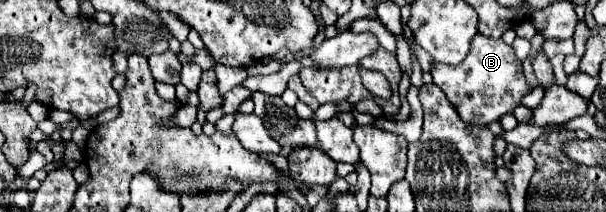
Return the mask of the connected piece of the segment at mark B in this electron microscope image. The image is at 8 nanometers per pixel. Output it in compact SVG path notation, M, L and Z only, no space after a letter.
M476 35L470 45L470 53L460 65L444 65L444 63L432 63L432 79L434 83L446 93L448 101L458 109L460 117L466 123L492 123L498 121L500 115L512 113L518 105L520 99L532 91L530 83L524 77L522 63L514 55L514 49L506 45L502 39L492 39L486 35Z

